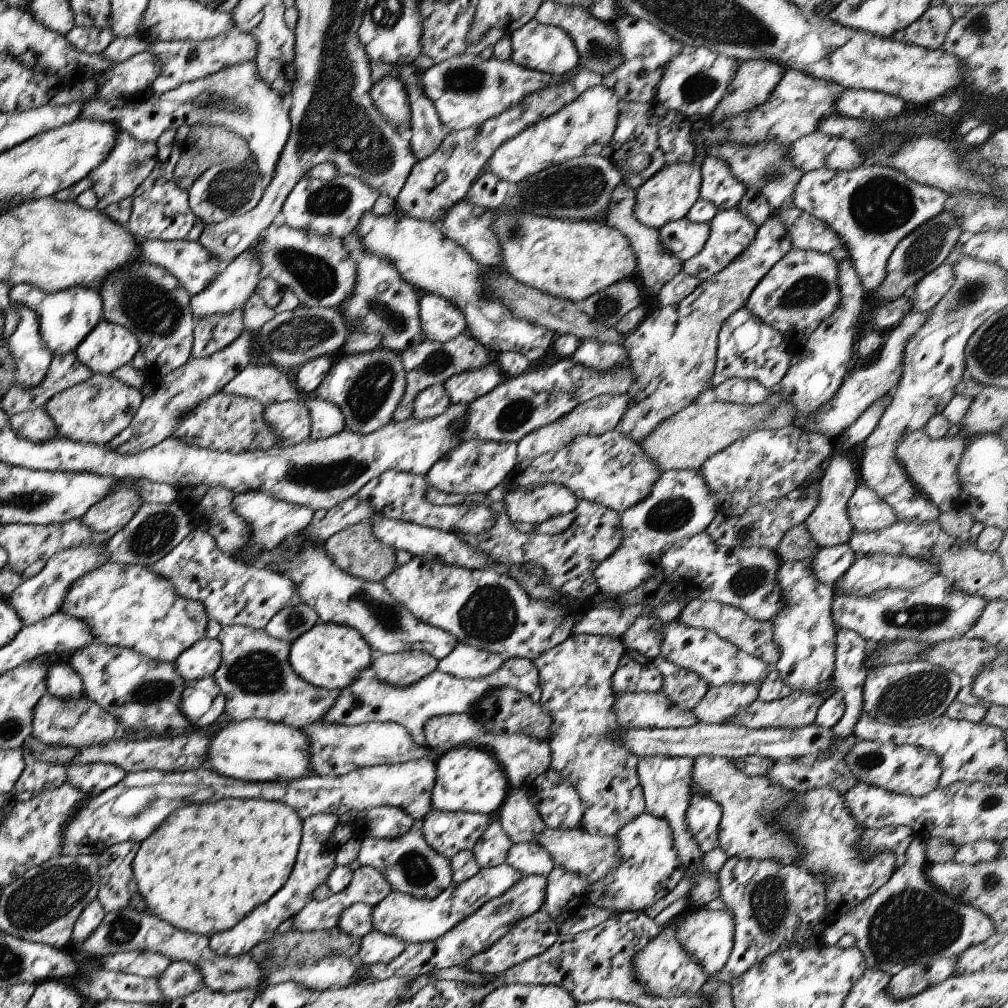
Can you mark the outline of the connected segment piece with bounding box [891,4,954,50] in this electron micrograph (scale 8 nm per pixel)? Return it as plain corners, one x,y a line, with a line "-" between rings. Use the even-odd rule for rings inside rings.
946,4
928,7
918,20
904,30
894,33
891,38
909,45
920,45
927,49
938,50
940,47
945,47
944,42
953,21

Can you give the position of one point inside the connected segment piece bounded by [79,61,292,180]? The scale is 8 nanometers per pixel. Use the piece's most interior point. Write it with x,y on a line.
237,98

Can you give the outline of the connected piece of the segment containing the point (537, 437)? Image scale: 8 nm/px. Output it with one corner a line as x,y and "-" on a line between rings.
603,394
592,397
590,400
576,406
575,409
572,409
566,416
559,418
556,422
532,431
524,438
521,438
517,442
517,464
546,453
561,450
577,436
596,436
613,431
628,407
631,407
631,399
627,394

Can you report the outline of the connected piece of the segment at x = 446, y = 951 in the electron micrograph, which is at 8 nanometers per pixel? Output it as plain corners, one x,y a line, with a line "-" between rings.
526,875
515,882
507,891
500,896
485,902
478,910
475,910
468,918
453,926
437,939
423,943
406,943
405,949
389,963
379,962
374,965
366,965
361,968
359,978
364,983
373,983
390,977
409,978
420,975
428,975
433,970
450,968
466,963
470,957
486,950
491,944
501,939
514,924
520,919
534,914
544,907
547,876

